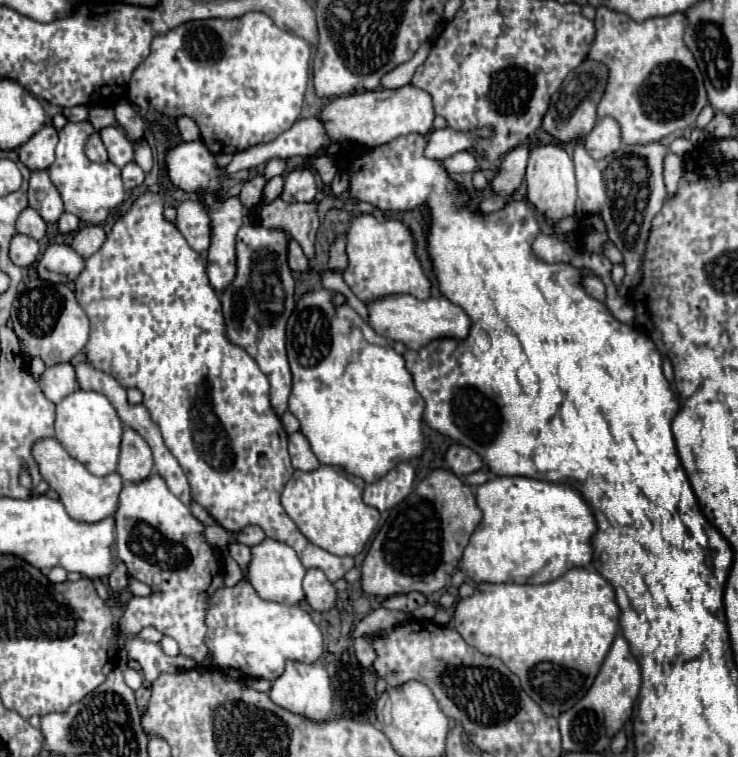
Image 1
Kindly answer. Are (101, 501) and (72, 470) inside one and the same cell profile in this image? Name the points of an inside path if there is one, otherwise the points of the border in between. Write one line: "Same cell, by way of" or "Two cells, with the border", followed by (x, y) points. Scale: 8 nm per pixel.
Same cell, by way of (76, 490)

